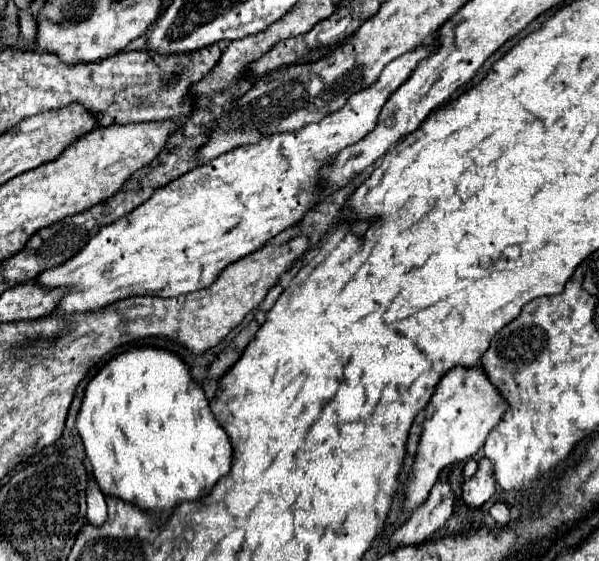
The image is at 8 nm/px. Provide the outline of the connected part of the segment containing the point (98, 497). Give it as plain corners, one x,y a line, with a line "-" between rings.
94,478
88,480
86,502
88,502
86,522
92,524
92,526
102,526
106,522
106,500
104,500
104,494
100,492
100,488
96,486

